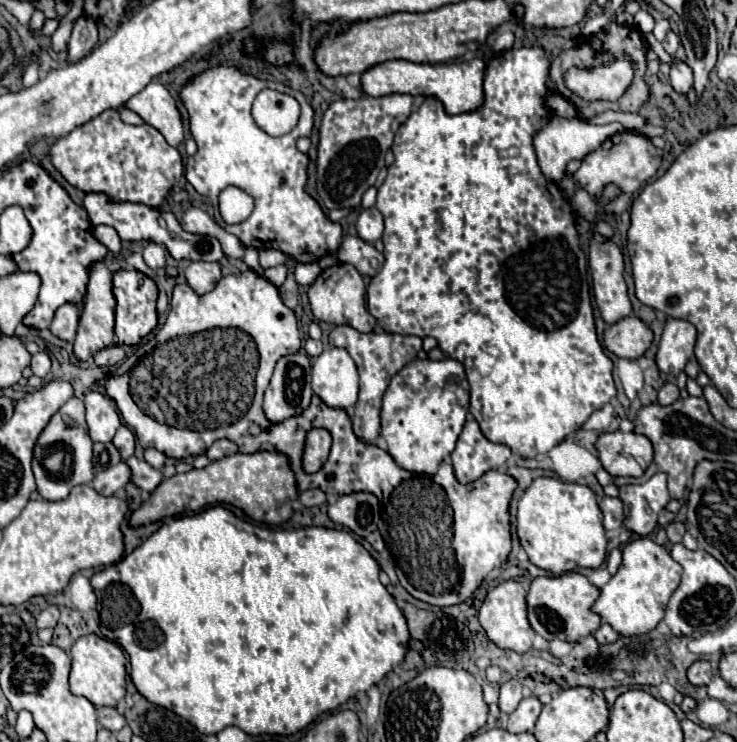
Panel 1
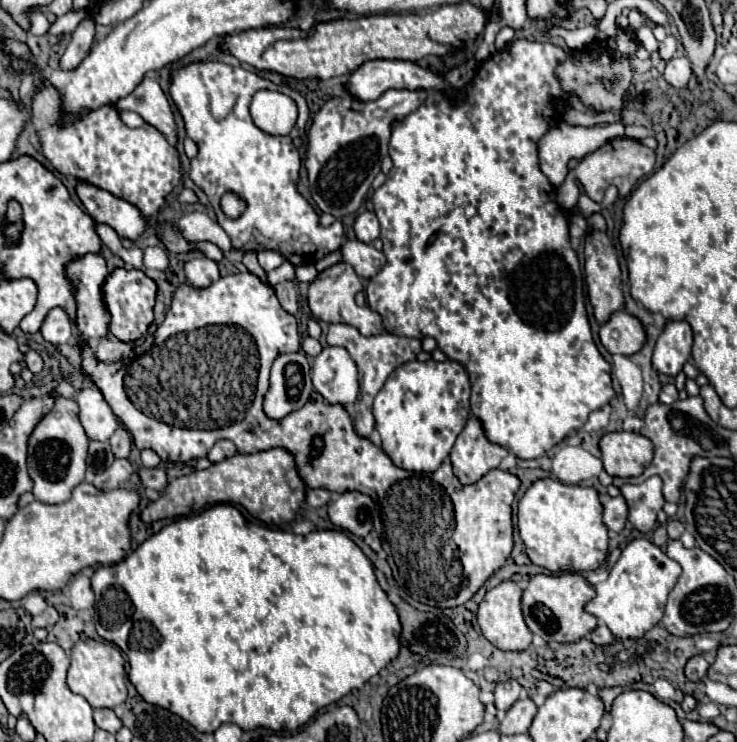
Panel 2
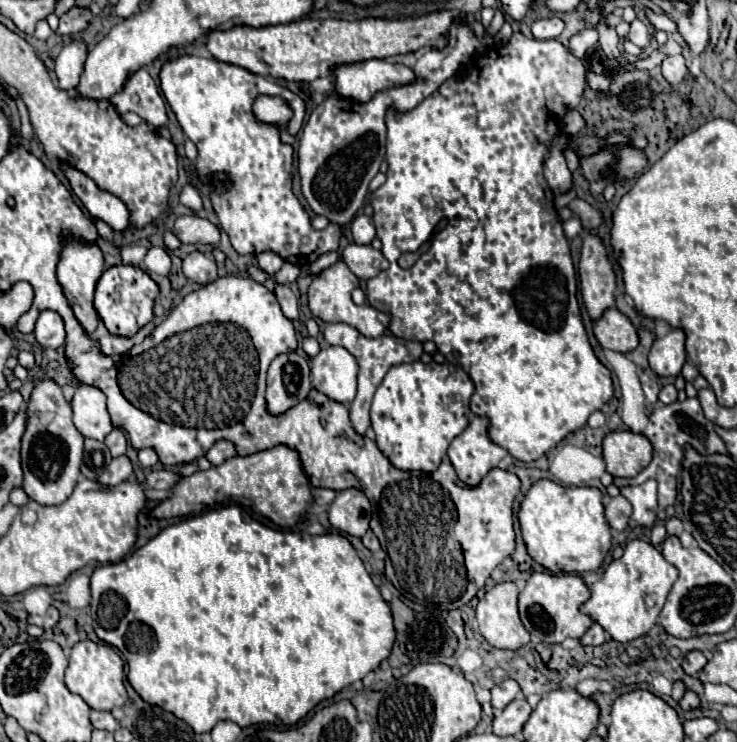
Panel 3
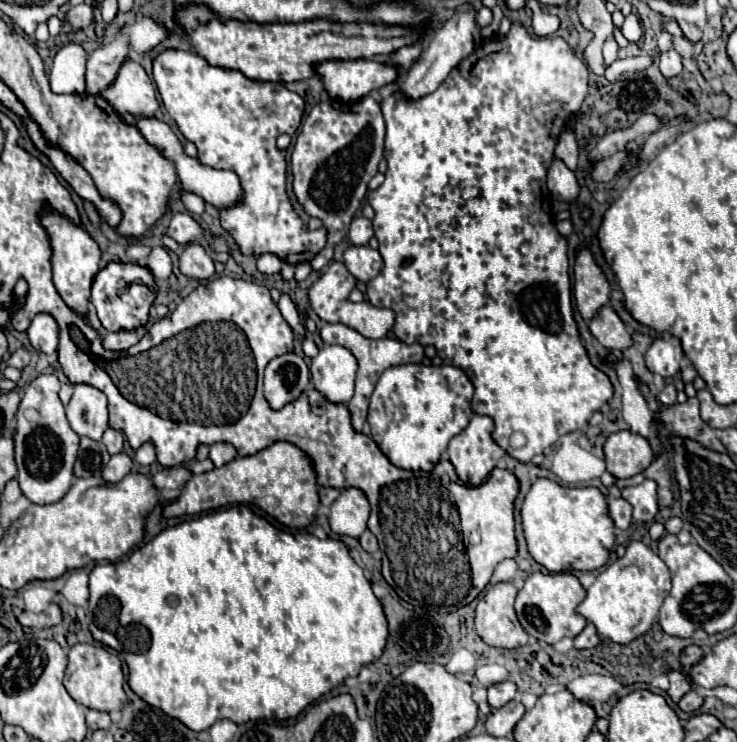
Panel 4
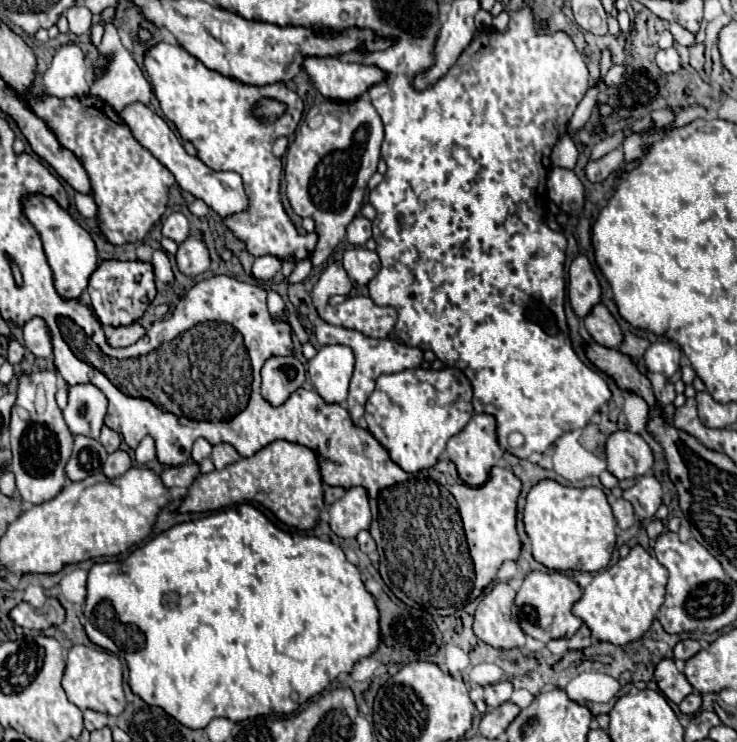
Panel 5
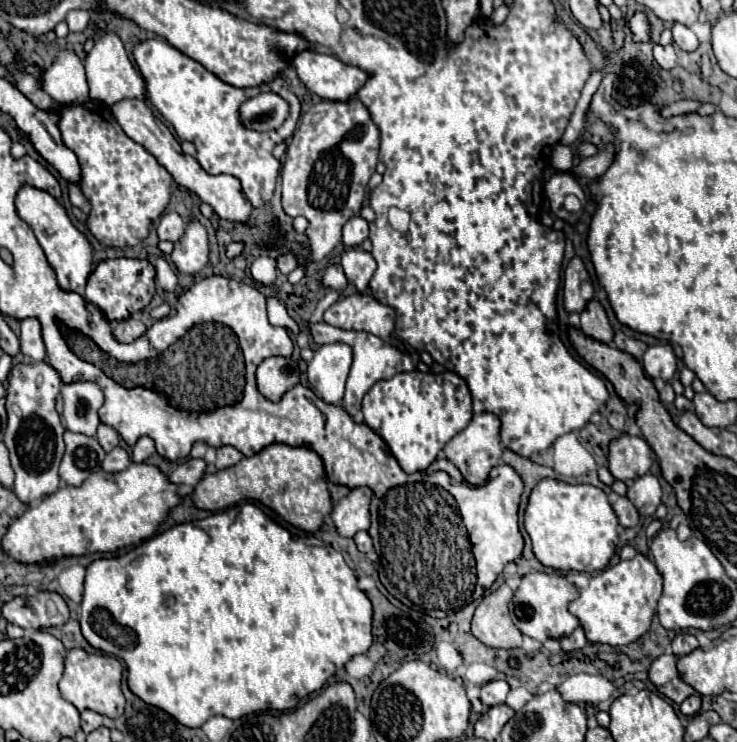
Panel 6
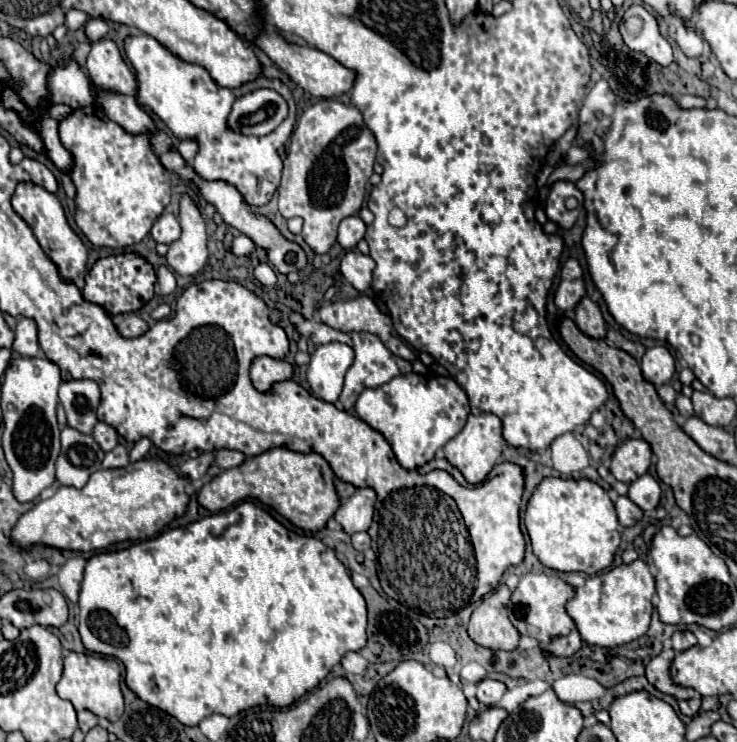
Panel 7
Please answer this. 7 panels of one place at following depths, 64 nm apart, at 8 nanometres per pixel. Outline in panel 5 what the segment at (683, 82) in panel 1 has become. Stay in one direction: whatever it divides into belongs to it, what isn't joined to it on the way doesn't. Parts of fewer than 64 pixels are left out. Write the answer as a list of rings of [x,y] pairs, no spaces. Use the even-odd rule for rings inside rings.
[[[674,48],[660,50],[656,54],[656,62],[658,62],[658,66],[660,66],[660,70],[664,74],[674,74],[674,72],[680,70],[680,56],[678,56],[678,52]]]

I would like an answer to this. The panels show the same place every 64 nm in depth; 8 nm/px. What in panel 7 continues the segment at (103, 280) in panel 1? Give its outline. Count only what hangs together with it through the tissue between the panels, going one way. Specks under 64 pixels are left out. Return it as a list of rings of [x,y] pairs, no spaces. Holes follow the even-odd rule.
[[[20,182],[14,196],[12,196],[12,208],[32,228],[36,240],[40,242],[40,246],[44,248],[48,258],[58,266],[60,276],[66,282],[76,282],[82,276],[82,272],[86,270],[88,248],[80,240],[80,236],[70,228],[70,224],[66,220],[66,214],[64,214],[64,208],[58,202],[58,198],[54,194],[50,194],[48,190],[44,190],[42,186],[38,186],[38,184]]]

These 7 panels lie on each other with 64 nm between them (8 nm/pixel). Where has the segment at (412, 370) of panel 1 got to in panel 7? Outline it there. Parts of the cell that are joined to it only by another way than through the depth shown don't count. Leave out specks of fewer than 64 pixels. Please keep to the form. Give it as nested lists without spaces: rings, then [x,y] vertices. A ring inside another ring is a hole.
[[[410,372],[392,378],[382,386],[364,390],[356,402],[356,414],[388,440],[402,468],[416,470],[430,462],[436,450],[464,428],[470,416],[470,404],[464,388],[450,376],[428,378]]]

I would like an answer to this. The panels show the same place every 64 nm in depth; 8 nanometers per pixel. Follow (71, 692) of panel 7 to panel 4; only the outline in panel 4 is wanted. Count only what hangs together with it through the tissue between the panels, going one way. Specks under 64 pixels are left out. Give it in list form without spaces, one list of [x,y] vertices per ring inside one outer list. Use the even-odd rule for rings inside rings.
[[[94,644],[72,646],[72,650],[68,654],[64,686],[74,700],[82,702],[86,708],[92,708],[92,710],[112,712],[112,710],[120,710],[126,704],[122,664],[120,664],[118,656],[104,646],[94,646]]]

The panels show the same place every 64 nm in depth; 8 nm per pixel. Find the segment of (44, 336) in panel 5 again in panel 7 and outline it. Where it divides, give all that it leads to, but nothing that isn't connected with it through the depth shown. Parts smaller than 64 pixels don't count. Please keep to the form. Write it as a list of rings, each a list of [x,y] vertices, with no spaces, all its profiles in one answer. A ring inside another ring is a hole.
[[[20,318],[16,326],[16,340],[12,350],[22,356],[40,356],[40,342],[38,342],[38,328],[32,318]]]

